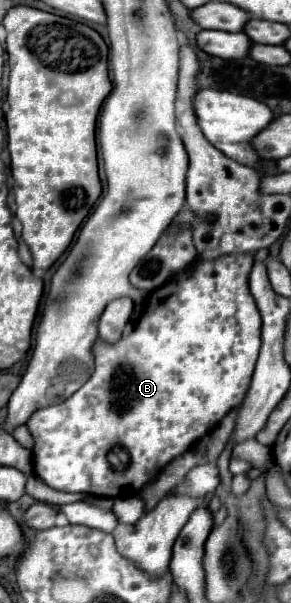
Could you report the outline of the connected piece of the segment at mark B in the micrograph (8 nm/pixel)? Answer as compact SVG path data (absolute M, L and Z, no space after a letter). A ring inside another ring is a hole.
M226 255L216 261L196 261L192 263L186 271L178 273L174 279L170 279L164 287L154 291L148 299L148 307L142 313L142 317L136 323L136 329L128 335L122 337L118 343L108 345L98 339L94 347L94 357L96 357L96 369L92 377L66 401L40 409L36 415L28 419L28 429L34 437L34 471L36 475L52 489L58 491L70 491L70 493L88 493L88 495L98 495L98 497L116 497L116 495L134 495L138 493L146 483L150 483L164 465L168 465L174 457L182 455L190 443L196 439L208 435L210 431L216 429L216 423L222 421L226 413L230 413L234 407L238 407L248 391L248 383L252 379L252 371L256 367L258 351L260 351L260 313L258 307L248 291L248 275L252 269L252 257L254 255Z

